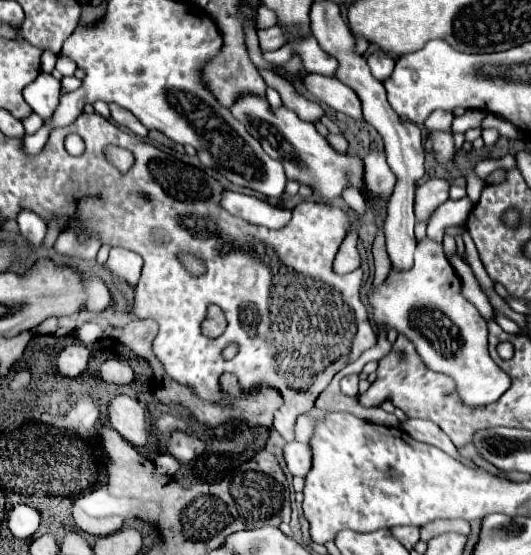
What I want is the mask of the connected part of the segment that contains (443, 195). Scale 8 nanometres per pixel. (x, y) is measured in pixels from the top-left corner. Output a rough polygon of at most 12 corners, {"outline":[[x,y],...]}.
{"outline":[[435,176],[415,192],[415,220],[427,224],[449,200],[447,180]]}

